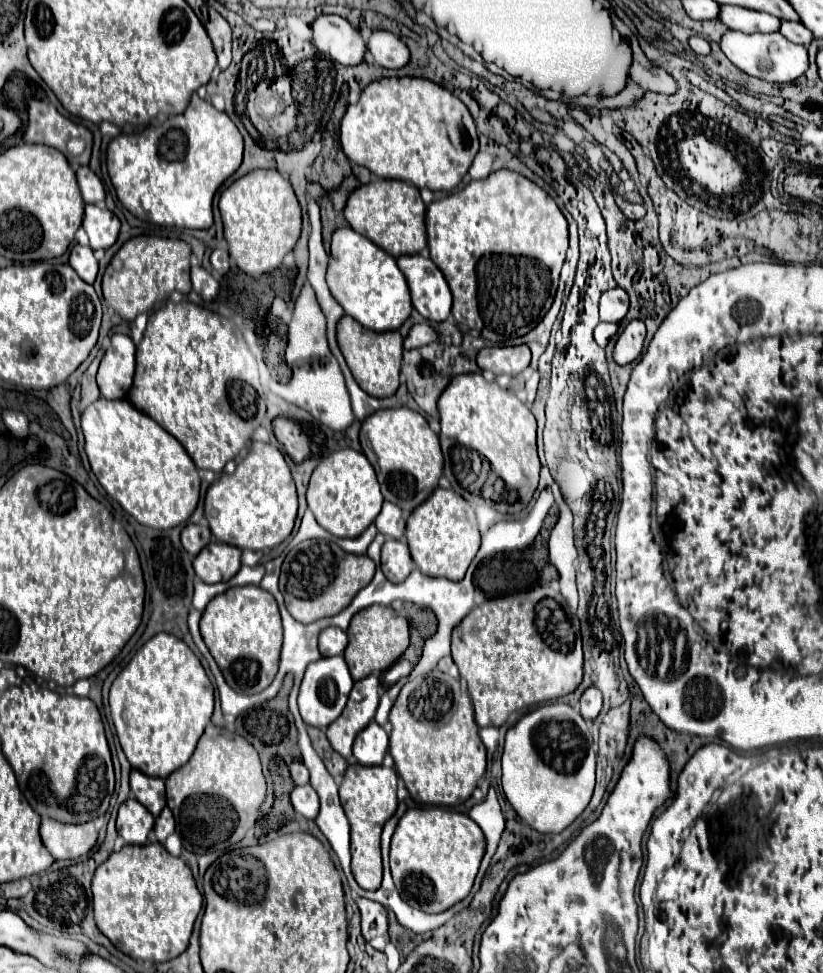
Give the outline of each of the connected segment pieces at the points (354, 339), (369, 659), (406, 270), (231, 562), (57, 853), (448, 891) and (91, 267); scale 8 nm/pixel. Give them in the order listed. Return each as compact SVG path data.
M343 315L337 323L337 343L355 381L359 381L359 387L365 393L371 393L373 397L395 395L399 387L399 365L401 365L401 353L403 353L403 337L399 335L399 331L377 333L377 331L365 329L353 317Z
M371 605L353 615L351 625L347 629L347 637L349 643L343 657L351 677L357 681L373 671L385 671L401 657L401 653L409 647L409 621L403 615L395 613L391 607Z
M403 255L397 265L407 279L413 307L429 321L445 321L451 315L451 291L435 263L421 255Z
M209 543L193 561L195 575L205 583L231 579L241 567L241 549L225 543Z
M41 819L39 835L55 859L77 859L85 855L97 841L93 821L83 825L67 825L55 819Z
M443 807L409 809L391 837L389 859L395 887L411 907L441 913L469 895L483 853L483 833L467 815Z
M79 243L71 249L69 265L87 283L93 283L95 277L97 277L97 271L99 271L99 265L97 265L97 259L93 257L93 251L89 247L85 247L85 245L79 245Z

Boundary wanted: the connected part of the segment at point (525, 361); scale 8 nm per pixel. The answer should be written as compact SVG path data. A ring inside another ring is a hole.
M527 345L519 347L487 347L477 355L479 369L489 369L495 375L519 375L529 367L531 351Z

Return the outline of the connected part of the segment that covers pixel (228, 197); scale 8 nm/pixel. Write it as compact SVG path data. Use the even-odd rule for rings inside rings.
M255 169L233 181L219 197L219 211L229 257L251 277L273 271L295 247L301 233L301 207L293 187L275 169Z

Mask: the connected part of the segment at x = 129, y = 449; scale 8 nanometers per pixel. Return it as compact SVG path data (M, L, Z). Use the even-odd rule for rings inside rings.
M99 397L81 413L85 453L101 487L139 523L171 529L191 517L199 501L199 473L183 445L129 401Z

